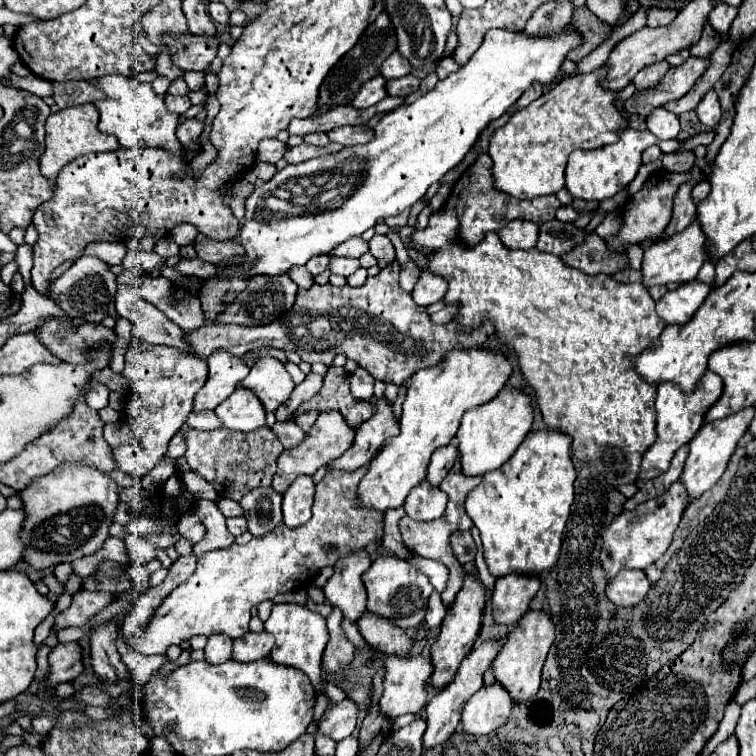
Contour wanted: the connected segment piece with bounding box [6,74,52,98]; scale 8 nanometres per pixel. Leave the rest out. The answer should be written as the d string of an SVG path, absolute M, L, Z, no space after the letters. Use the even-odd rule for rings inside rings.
M12 74L12 78L6 80L6 82L12 84L12 86L18 86L18 88L24 88L26 92L32 92L32 94L36 94L40 98L52 96L52 82L48 82L48 80L40 78L40 76L34 76L34 74L30 74L26 78L20 78L20 76Z

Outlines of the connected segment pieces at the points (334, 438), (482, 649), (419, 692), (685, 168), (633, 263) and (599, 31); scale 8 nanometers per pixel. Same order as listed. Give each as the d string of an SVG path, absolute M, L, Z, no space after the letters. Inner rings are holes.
M322 412L314 424L314 428L308 432L306 442L302 442L302 446L296 446L292 450L284 450L278 456L278 470L274 474L272 480L272 488L278 492L284 492L300 474L314 474L320 466L330 464L332 460L340 458L354 442L354 430L350 426L346 426L342 414L338 412Z
M492 638L492 640L482 642L478 648L474 648L474 650L460 662L460 668L458 668L456 676L452 678L452 682L450 682L444 690L440 690L440 692L428 702L428 706L426 706L426 724L428 724L428 728L426 728L426 732L424 732L424 750L432 748L432 746L436 746L436 744L444 744L446 738L458 728L462 706L470 700L470 696L472 696L474 692L478 692L478 690L482 688L482 676L484 676L484 672L492 666L492 662L494 662L494 658L498 656L500 648L502 648L502 640L498 640L498 638Z
M382 656L382 666L386 674L380 712L388 718L418 714L426 706L426 684L434 670L432 662L422 656Z
M682 150L662 156L662 166L672 172L690 172L694 162L696 162L696 154L692 150Z
M626 244L626 252L630 260L630 268L635 270L640 270L642 265L642 258L644 255L644 250L638 245Z
M576 8L572 22L582 22L582 34L586 34L586 42L574 54L570 54L574 62L580 62L612 34L612 26L606 26L602 20L598 20L588 8Z

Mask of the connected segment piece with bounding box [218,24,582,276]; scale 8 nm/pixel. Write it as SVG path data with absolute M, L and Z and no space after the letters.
M566 24L566 26L558 28L556 32L552 32L552 34L548 34L548 36L530 36L530 34L526 34L524 30L520 30L520 32L510 32L510 30L500 30L500 28L488 30L486 36L484 36L482 46L474 52L474 56L472 56L458 72L450 74L446 80L440 80L440 82L436 84L434 90L430 90L428 94L420 96L416 102L404 104L404 106L400 106L400 108L396 108L396 110L384 114L384 116L380 118L380 122L374 126L374 130L376 130L374 140L370 140L368 144L358 144L358 146L344 148L344 150L340 150L338 154L328 154L328 156L322 156L322 158L314 158L314 160L310 160L310 162L288 164L284 170L276 172L268 182L264 182L262 186L254 188L254 192L248 196L248 202L246 202L246 218L244 218L244 226L242 226L242 230L240 230L240 242L242 242L242 246L246 248L246 258L238 258L238 260L234 260L234 262L226 262L224 266L218 268L218 274L234 274L234 272L232 272L232 266L234 266L234 264L242 264L244 260L254 260L254 258L256 258L258 262L254 264L254 270L252 270L248 276L254 276L254 274L276 276L276 274L280 274L280 272L288 272L288 270L290 270L292 266L296 266L296 264L298 264L298 266L306 264L314 254L330 254L330 252L334 250L334 246L342 244L344 240L348 240L348 238L352 238L352 236L360 236L364 230L376 226L378 220L384 220L384 218L390 218L390 216L398 216L400 212L412 208L412 204L418 202L434 182L440 182L448 170L452 170L454 166L458 166L458 164L464 160L464 156L466 156L468 150L476 144L478 134L484 130L484 126L488 126L488 122L492 122L492 120L500 118L504 112L508 112L510 106L512 106L534 82L538 82L538 84L542 84L542 86L552 86L552 84L560 78L560 74L562 74L562 64L564 64L564 60L566 60L566 54L570 54L570 52L572 52L574 48L578 48L580 44L582 44L582 34L580 34L580 30L578 30L576 26L572 26L572 24Z

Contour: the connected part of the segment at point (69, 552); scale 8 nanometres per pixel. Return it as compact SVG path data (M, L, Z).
M64 462L58 466L58 470L50 472L48 476L42 476L34 480L30 486L26 486L20 492L20 498L24 502L24 510L28 514L26 526L22 528L22 542L26 542L24 550L24 560L34 566L36 570L52 568L62 562L74 562L84 556L92 556L98 552L104 542L108 540L108 528L112 524L114 512L120 504L120 486L102 470L96 466L84 464L84 462Z

